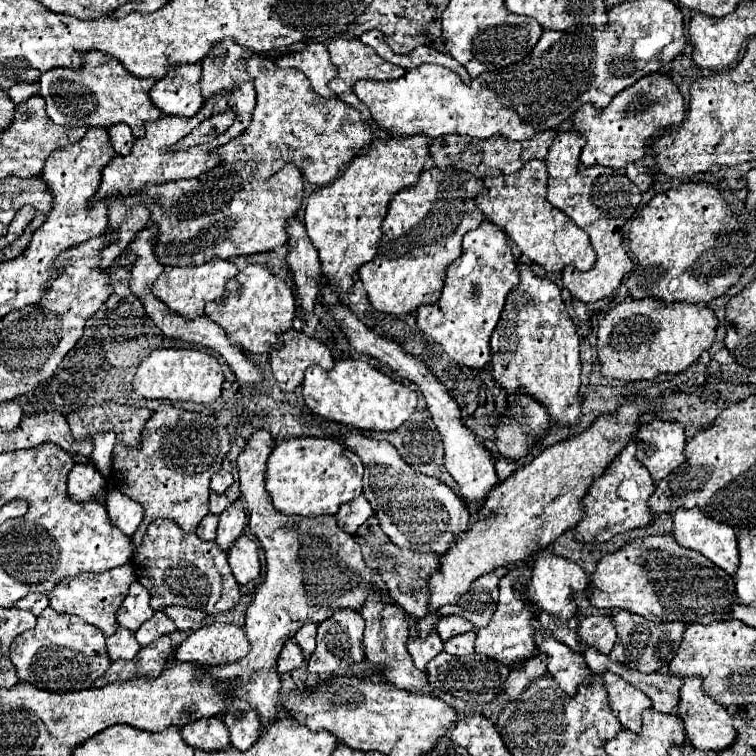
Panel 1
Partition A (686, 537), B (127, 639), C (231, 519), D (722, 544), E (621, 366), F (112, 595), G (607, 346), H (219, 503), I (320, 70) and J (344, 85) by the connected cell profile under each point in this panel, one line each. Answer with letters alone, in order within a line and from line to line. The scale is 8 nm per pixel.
A D
B
C
E G
F
H
I
J

